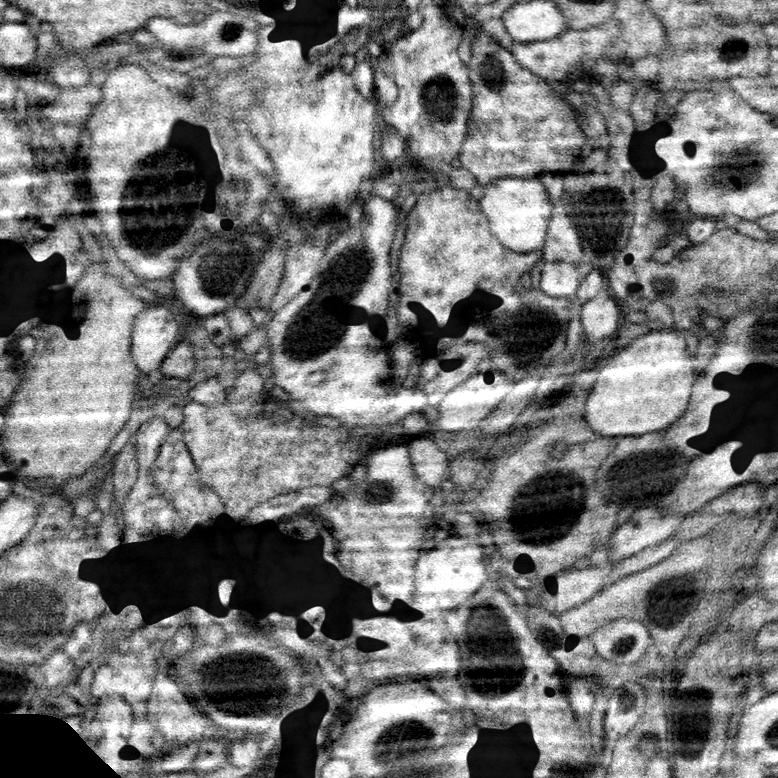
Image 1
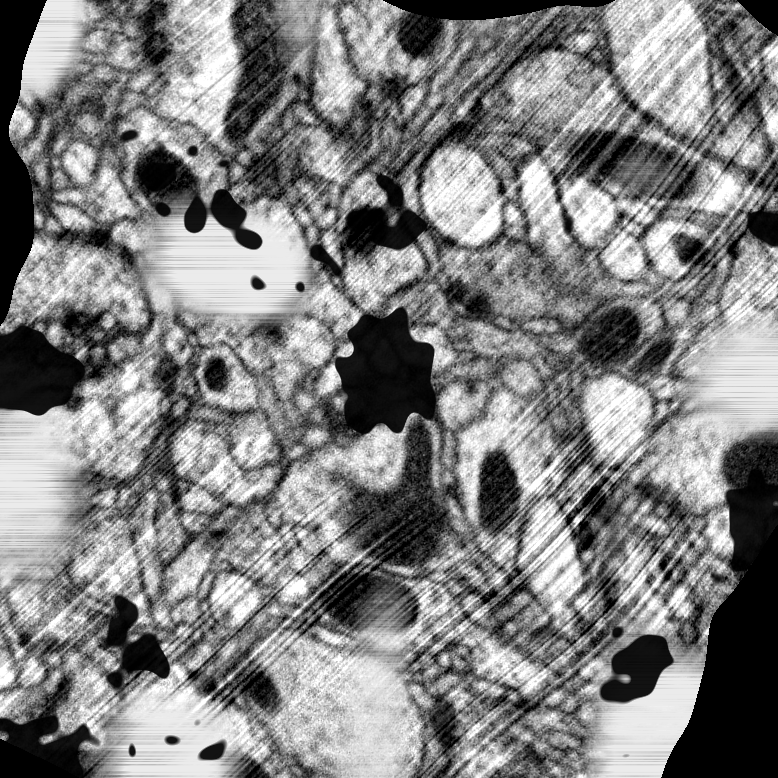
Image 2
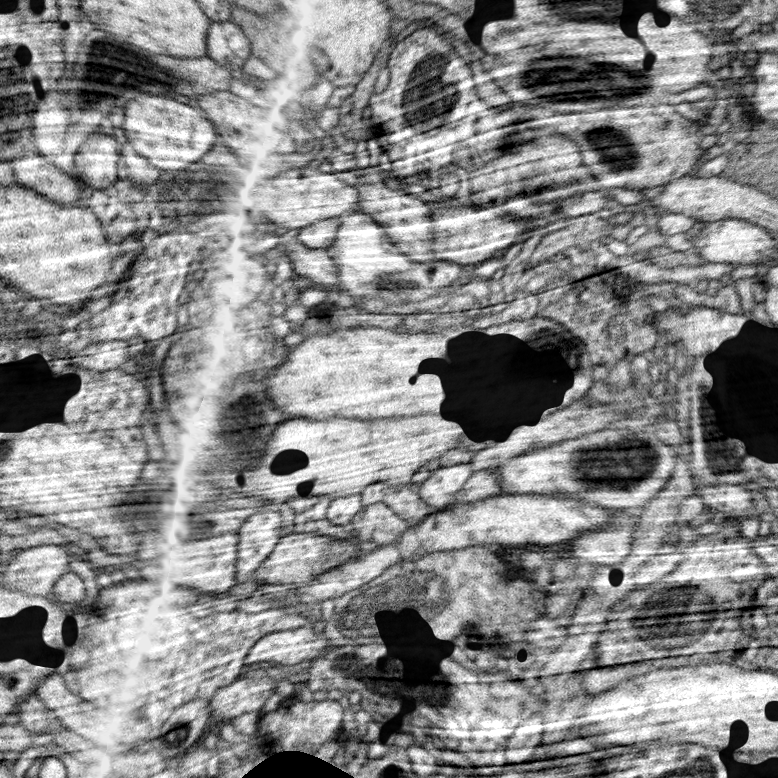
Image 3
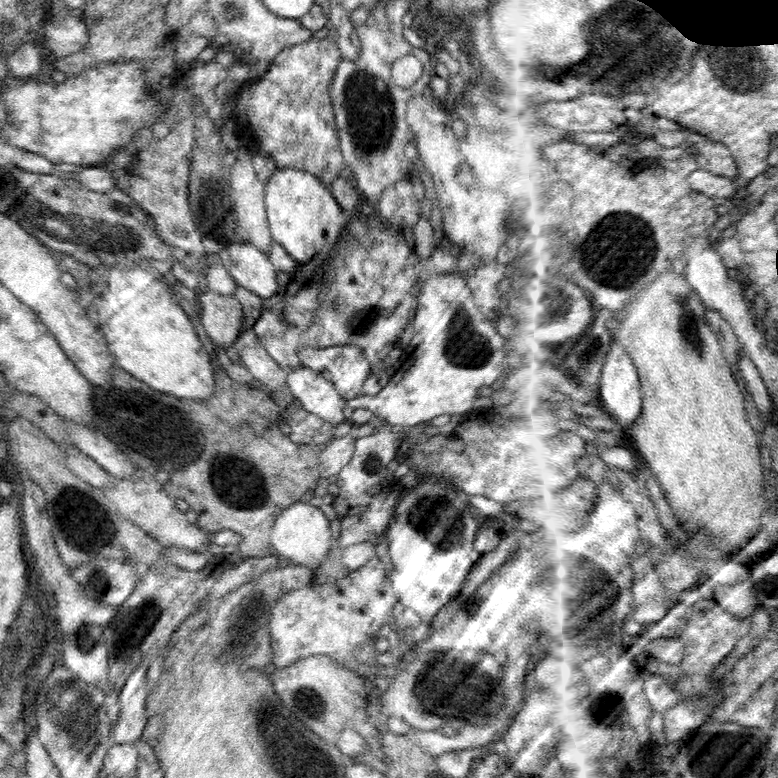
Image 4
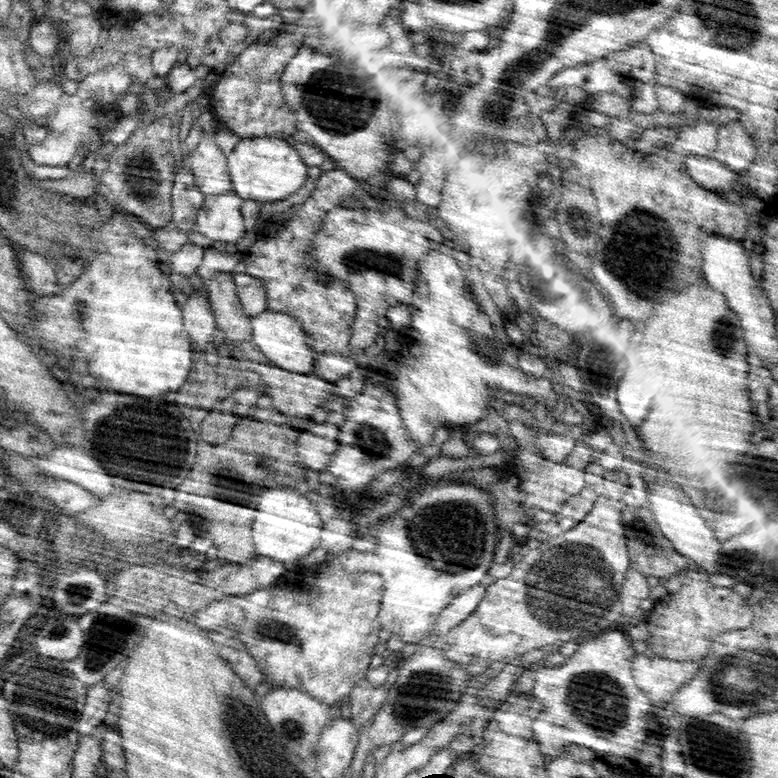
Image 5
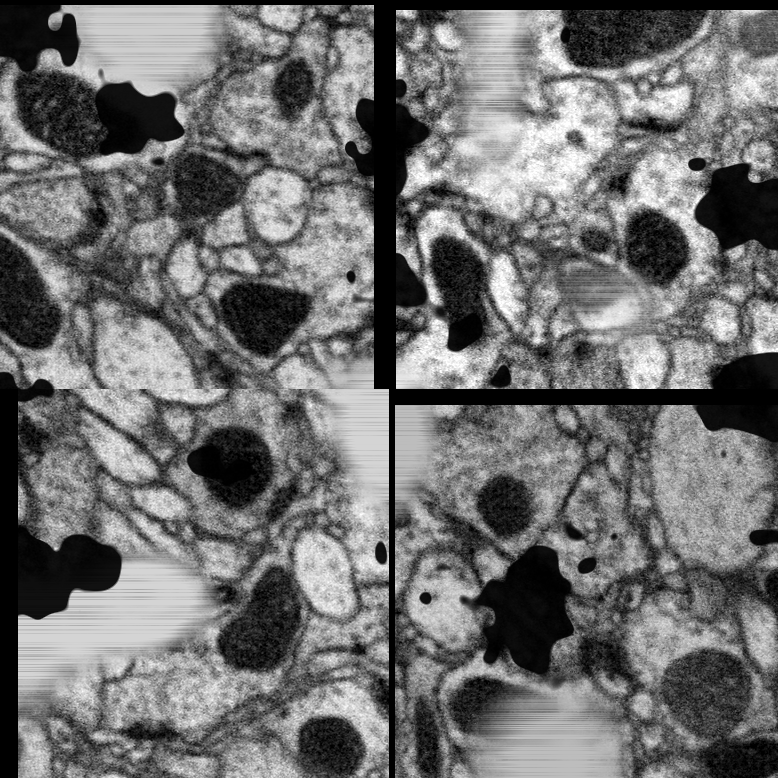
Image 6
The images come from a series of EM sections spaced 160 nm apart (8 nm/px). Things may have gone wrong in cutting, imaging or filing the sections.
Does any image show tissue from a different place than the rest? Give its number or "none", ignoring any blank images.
3

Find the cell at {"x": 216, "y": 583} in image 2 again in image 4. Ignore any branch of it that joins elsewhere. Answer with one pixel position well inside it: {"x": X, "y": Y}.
{"x": 619, "y": 391}

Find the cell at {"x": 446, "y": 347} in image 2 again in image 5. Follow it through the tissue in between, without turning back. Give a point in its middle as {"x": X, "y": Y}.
{"x": 280, "y": 340}

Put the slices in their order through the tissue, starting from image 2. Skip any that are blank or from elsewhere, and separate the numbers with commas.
2, 6, 1, 4, 5

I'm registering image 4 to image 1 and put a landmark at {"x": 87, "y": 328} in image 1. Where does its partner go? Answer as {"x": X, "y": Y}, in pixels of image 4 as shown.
{"x": 688, "y": 368}

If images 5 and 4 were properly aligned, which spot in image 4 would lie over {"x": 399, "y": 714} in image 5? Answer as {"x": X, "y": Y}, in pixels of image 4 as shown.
{"x": 422, "y": 705}

